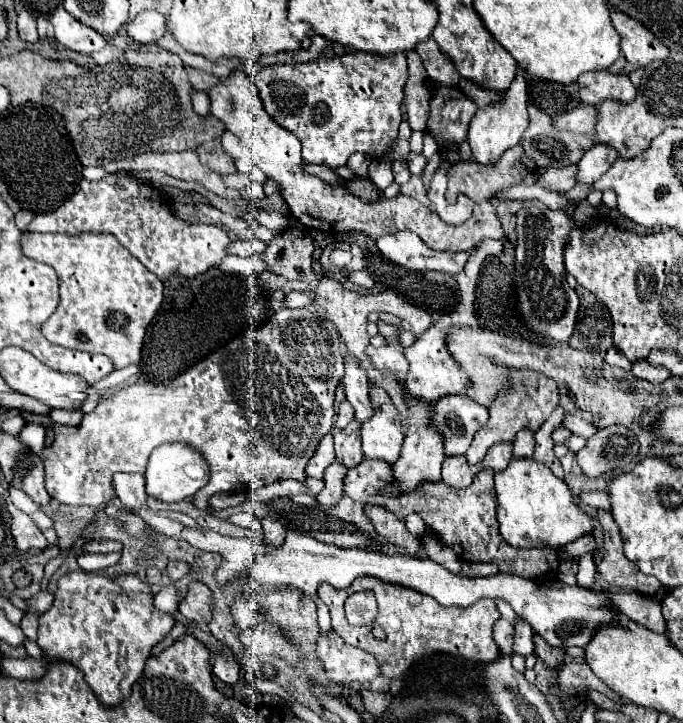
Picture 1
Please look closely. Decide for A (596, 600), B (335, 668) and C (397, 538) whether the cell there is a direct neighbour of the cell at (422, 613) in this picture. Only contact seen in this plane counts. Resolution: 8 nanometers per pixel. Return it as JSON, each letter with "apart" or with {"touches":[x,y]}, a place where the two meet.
{"A":{"touches":[406,587]},"B":{"touches":[355,645]},"C":"apart"}

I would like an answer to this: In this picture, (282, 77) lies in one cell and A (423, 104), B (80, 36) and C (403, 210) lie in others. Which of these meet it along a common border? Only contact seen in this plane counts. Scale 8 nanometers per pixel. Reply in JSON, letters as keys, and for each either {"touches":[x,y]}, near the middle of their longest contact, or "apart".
{"A":{"touches":[407,78]},"B":"apart","C":{"touches":[277,122]}}

